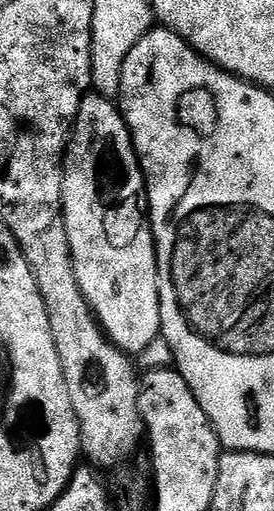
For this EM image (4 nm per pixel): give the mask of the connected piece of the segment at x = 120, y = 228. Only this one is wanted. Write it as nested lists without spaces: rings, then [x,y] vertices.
[[[86,94],[81,99],[81,105],[77,111],[77,119],[74,120],[71,129],[71,139],[67,149],[67,155],[63,161],[63,179],[61,181],[61,215],[67,230],[67,242],[71,246],[71,258],[75,278],[79,282],[79,290],[83,298],[89,303],[93,311],[93,318],[101,326],[101,331],[109,337],[115,347],[126,354],[139,354],[151,346],[161,336],[161,295],[159,294],[159,282],[157,281],[157,246],[153,242],[153,225],[147,222],[147,193],[145,191],[145,174],[141,167],[141,157],[138,156],[133,145],[133,135],[129,133],[125,125],[125,115],[120,107],[108,96]]]

